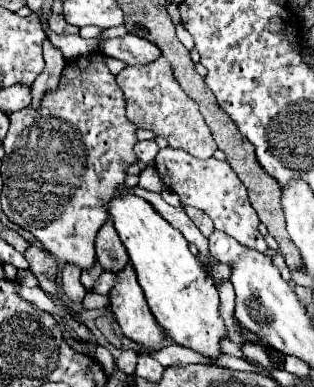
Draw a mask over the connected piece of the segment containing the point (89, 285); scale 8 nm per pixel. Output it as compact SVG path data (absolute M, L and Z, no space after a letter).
M96 263L94 269L82 273L82 285L84 285L88 291L94 291L94 285L96 285L96 281L98 281L98 277L100 277L102 273L104 273L104 269L100 269L100 265Z

